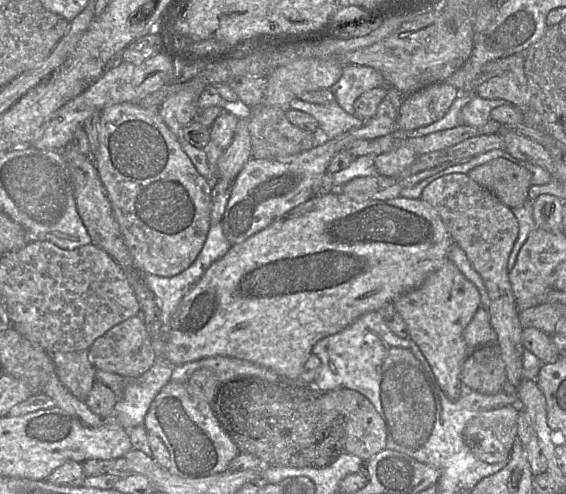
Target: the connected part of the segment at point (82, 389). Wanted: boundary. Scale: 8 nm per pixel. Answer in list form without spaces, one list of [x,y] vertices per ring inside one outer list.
[[[88,351],[55,352],[52,355],[61,383],[79,400],[85,401],[95,380],[95,366]]]

